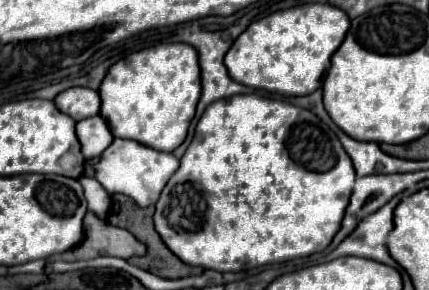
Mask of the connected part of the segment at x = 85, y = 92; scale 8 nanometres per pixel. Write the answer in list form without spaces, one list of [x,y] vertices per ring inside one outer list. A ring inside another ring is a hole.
[[[67,88],[55,96],[57,108],[73,120],[83,120],[99,114],[99,94],[91,88]]]

